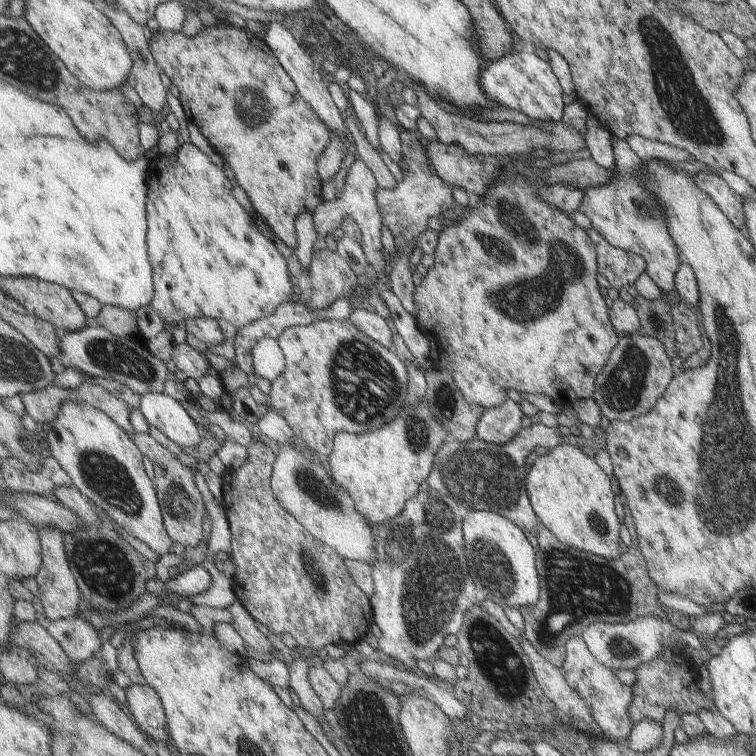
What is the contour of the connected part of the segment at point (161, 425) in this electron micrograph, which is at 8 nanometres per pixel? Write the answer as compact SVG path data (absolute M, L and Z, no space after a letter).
M148 392L141 398L139 409L148 423L183 449L200 446L198 424L181 402L165 393Z

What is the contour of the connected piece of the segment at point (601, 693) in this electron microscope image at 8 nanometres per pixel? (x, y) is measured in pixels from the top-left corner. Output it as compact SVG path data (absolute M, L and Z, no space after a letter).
M582 634L574 635L565 645L565 656L560 664L565 682L578 693L585 706L588 706L589 714L605 738L611 741L626 743L628 735L635 722L629 714L629 706L632 704L632 688L615 674L615 670L603 666L602 662L595 660L586 642L583 642Z

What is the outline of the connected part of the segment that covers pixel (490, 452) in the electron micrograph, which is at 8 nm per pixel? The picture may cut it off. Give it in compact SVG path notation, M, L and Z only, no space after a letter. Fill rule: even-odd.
M535 423L530 428L521 428L518 434L504 445L492 445L477 438L464 443L450 440L442 446L439 456L435 457L434 468L427 477L425 489L431 488L443 497L454 495L467 507L476 511L499 513L517 526L531 530L536 528L538 520L528 501L523 460L537 446L552 450L553 447L564 444L561 437L557 428Z

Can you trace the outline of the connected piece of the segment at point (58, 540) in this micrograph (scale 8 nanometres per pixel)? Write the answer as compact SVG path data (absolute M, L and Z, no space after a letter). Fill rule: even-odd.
M52 527L49 529L39 529L42 540L43 564L39 574L35 577L39 586L39 598L44 608L44 616L52 621L60 621L69 617L79 616L85 602L80 586L71 570L64 534L60 530Z

